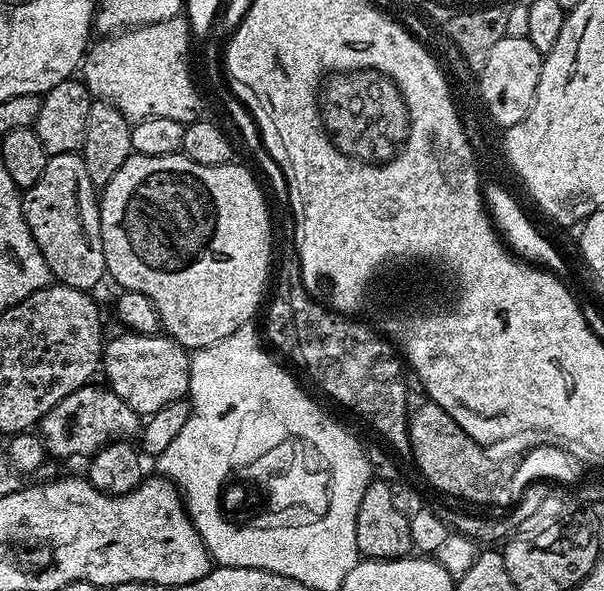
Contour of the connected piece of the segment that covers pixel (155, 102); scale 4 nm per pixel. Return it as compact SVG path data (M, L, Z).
M184 16L149 26L128 28L115 36L101 37L101 42L97 46L95 43L84 56L82 81L93 99L108 102L133 123L158 116L166 116L166 120L178 120L185 124L195 122L201 117L200 94L188 71L188 38L190 39L190 29L188 19Z

